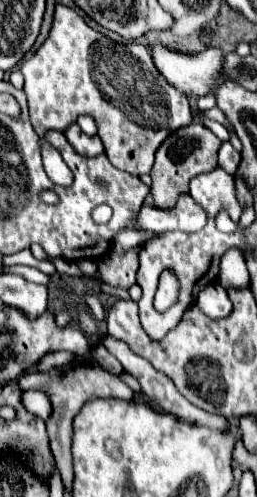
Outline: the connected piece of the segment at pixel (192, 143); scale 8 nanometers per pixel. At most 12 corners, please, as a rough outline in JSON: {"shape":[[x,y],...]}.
{"shape":[[198,123],[166,137],[152,167],[154,205],[218,165],[220,139]]}

